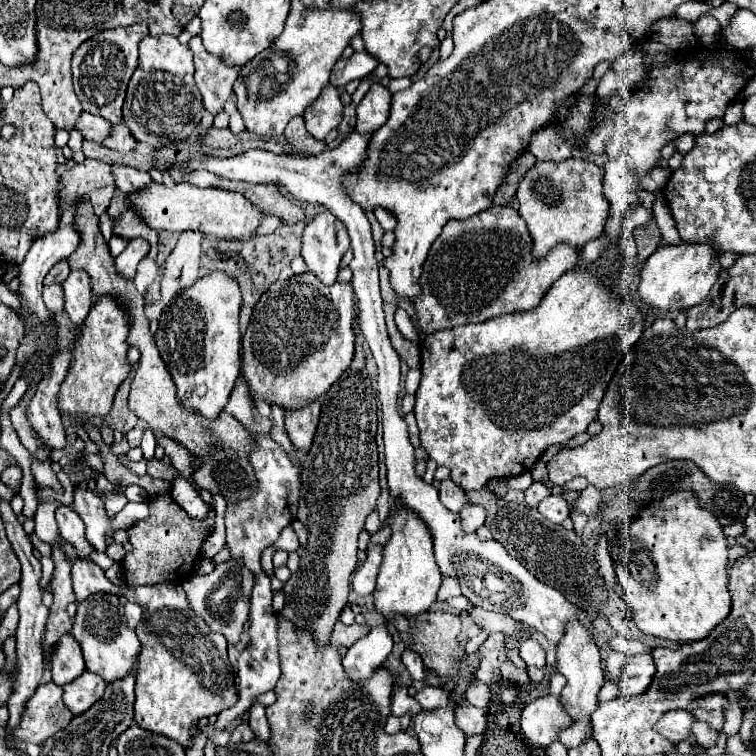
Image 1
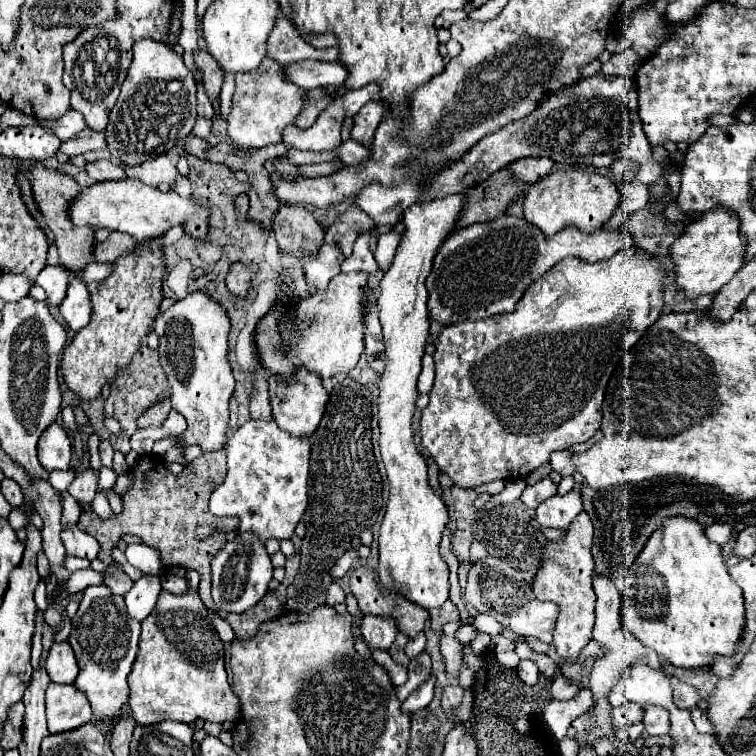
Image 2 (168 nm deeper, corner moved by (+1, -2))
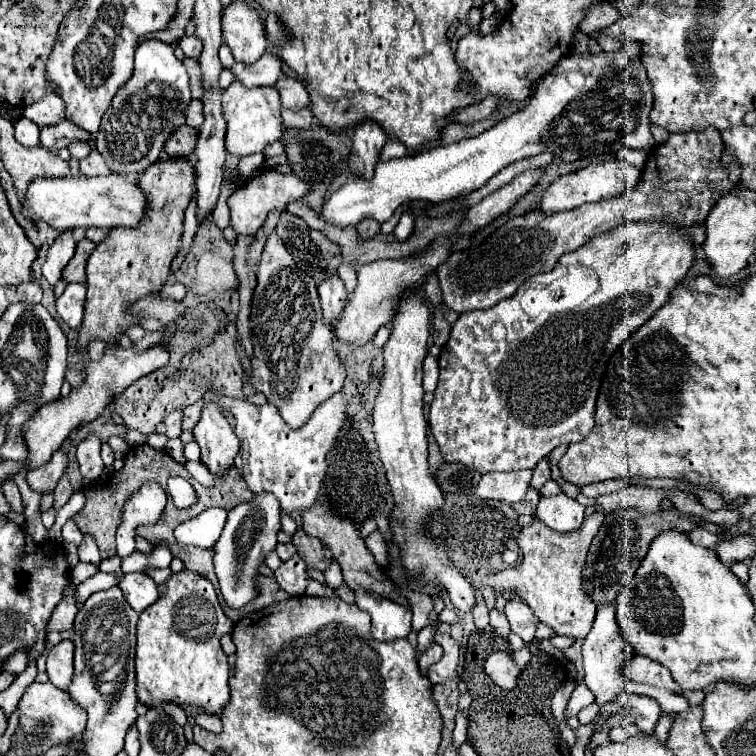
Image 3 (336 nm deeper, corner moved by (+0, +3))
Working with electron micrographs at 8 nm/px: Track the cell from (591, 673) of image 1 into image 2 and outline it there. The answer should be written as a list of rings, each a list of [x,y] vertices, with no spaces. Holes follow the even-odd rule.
[[[582,511],[572,521],[570,529],[566,531],[566,535],[560,541],[546,543],[538,573],[534,575],[534,581],[530,585],[536,599],[552,601],[560,609],[558,619],[556,619],[556,627],[554,627],[554,645],[556,645],[558,655],[562,657],[560,671],[564,677],[568,677],[572,681],[582,681],[584,665],[578,663],[578,655],[580,655],[582,647],[588,645],[590,635],[592,635],[592,627],[594,627],[596,595],[592,589],[592,573],[594,573],[592,571],[594,561],[590,555],[592,531],[594,531],[594,527],[590,525],[590,517]]]

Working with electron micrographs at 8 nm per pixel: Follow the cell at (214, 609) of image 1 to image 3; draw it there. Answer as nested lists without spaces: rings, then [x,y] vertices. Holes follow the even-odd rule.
[[[269,494],[255,496],[251,502],[239,504],[227,514],[227,524],[223,528],[223,534],[211,548],[215,574],[227,606],[239,610],[259,594],[255,578],[259,576],[259,566],[265,562],[265,556],[271,550],[275,550],[277,532],[281,530],[279,518],[281,518],[279,502],[275,500],[275,496]]]

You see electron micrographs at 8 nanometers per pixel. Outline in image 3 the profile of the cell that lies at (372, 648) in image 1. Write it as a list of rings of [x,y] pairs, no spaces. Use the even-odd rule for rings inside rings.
[[[355,590],[355,604],[371,616],[371,636],[375,640],[389,642],[411,632],[409,608],[365,590]]]

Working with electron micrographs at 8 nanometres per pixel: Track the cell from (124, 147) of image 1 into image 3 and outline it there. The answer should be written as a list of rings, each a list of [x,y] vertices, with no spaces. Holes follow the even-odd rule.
[[[69,120],[59,122],[57,126],[45,126],[41,130],[41,142],[45,148],[53,148],[53,150],[61,150],[67,148],[71,142],[91,142],[91,134],[83,132],[83,128],[79,128],[77,124],[71,124]]]

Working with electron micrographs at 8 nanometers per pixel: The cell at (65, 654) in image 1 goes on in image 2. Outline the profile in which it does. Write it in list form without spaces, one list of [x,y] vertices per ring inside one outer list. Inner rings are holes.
[[[54,643],[48,659],[46,659],[46,669],[48,677],[52,683],[60,685],[70,685],[76,681],[78,675],[78,663],[74,657],[74,651],[70,649],[70,643]]]

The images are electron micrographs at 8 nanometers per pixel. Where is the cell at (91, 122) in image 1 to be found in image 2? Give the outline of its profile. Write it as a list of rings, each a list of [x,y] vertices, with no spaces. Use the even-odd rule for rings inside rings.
[[[70,109],[68,113],[64,113],[64,115],[58,117],[58,119],[50,119],[50,121],[36,119],[36,123],[38,123],[40,127],[46,127],[48,131],[56,133],[56,137],[58,137],[60,141],[68,141],[70,137],[76,137],[76,135],[86,127],[86,123],[82,121],[82,113],[78,113],[78,111],[74,111],[74,109]]]

